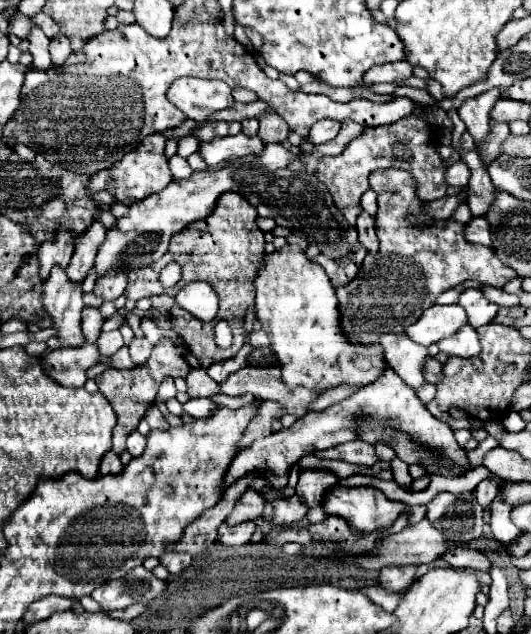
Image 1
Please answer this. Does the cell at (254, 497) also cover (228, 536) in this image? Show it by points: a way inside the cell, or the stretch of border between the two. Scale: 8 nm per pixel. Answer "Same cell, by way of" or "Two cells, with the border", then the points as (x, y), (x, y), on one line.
Two cells, with the border (226, 523), (229, 524), (229, 526), (236, 526), (237, 524), (242, 524), (243, 522), (255, 521)

